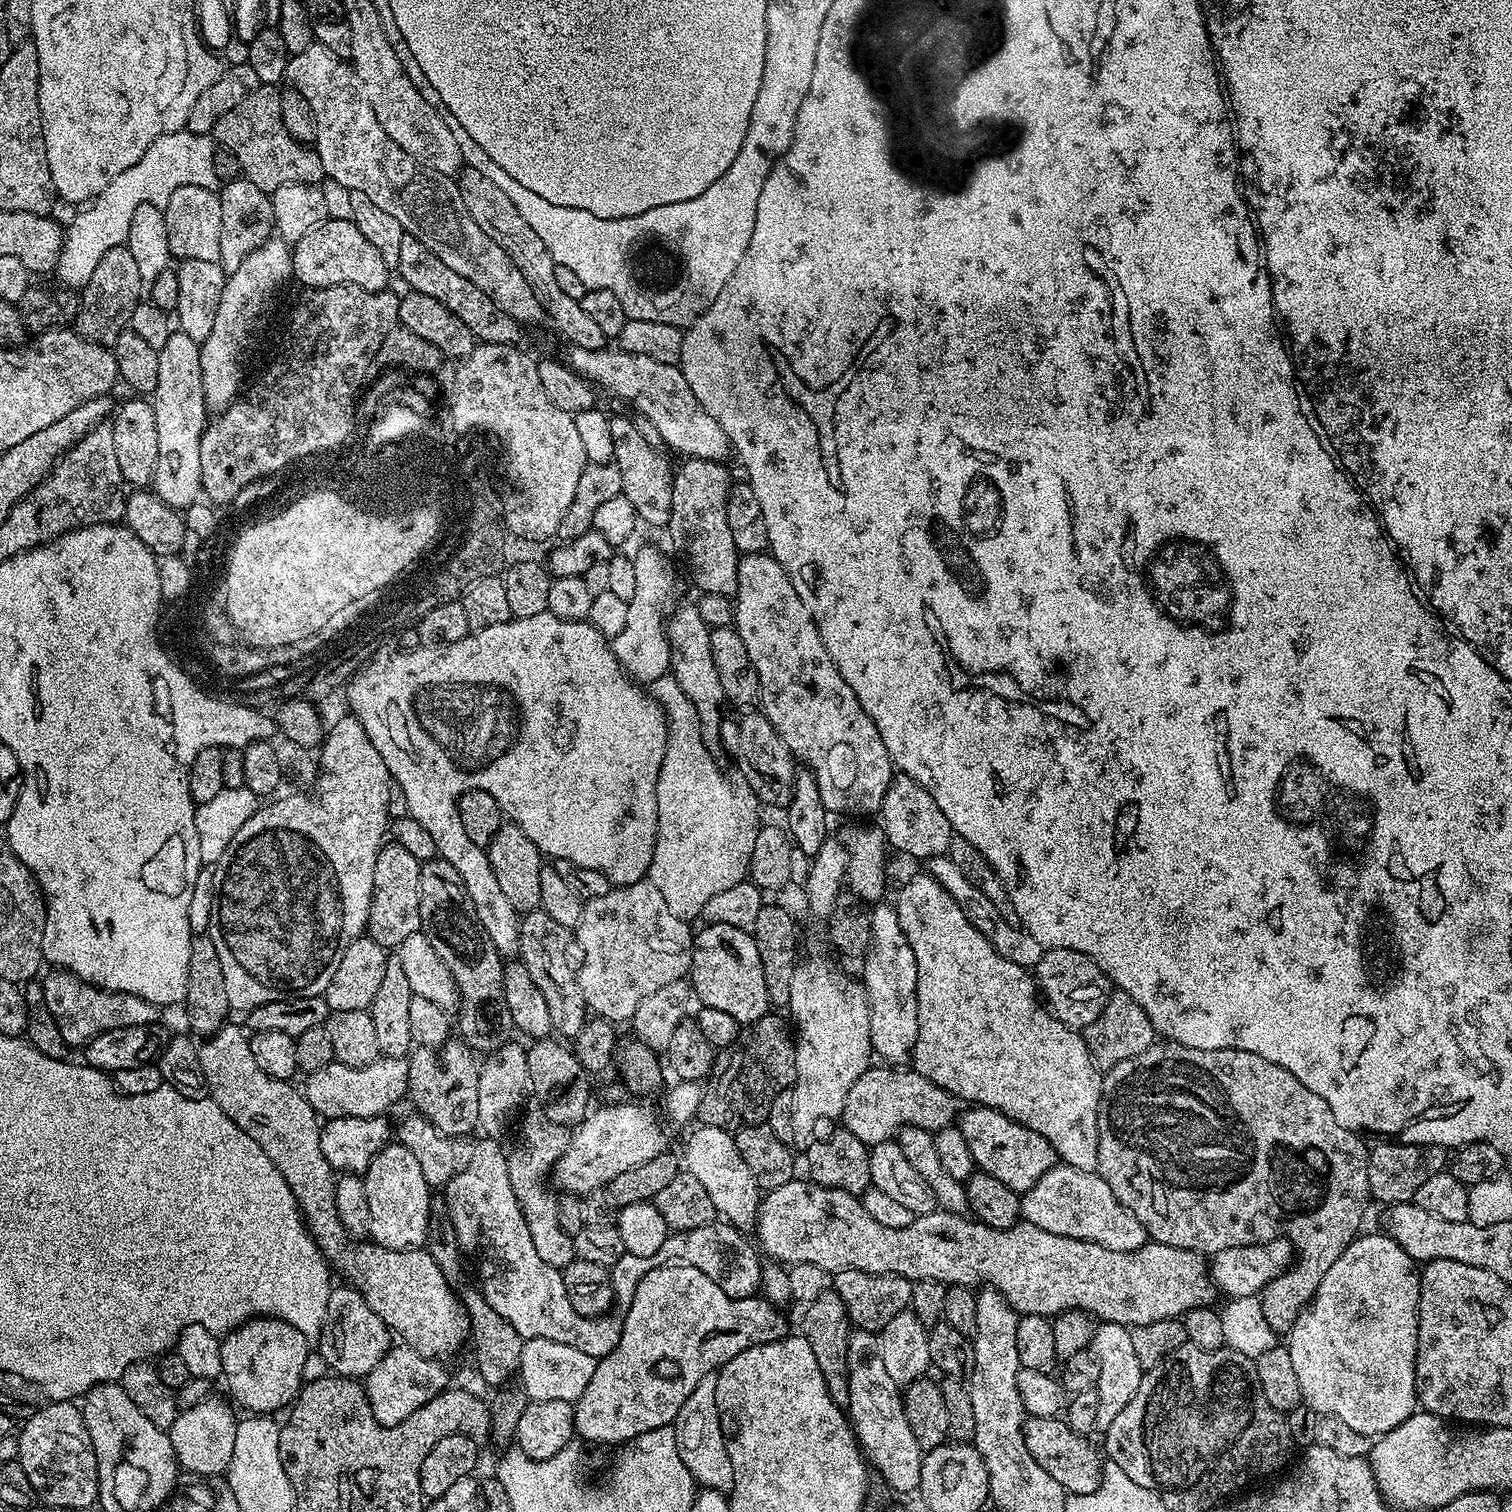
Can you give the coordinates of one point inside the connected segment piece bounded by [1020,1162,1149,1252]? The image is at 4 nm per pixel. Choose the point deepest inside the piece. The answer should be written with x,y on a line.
1066,1201

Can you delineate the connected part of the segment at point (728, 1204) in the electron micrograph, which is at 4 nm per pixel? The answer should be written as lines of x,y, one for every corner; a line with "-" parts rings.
697,1125
686,1140
682,1160
685,1169
691,1173
698,1182
702,1182
710,1202
714,1203
717,1215
741,1230
751,1229
755,1223
760,1209
762,1193
750,1166
742,1159
738,1151
735,1137
725,1128

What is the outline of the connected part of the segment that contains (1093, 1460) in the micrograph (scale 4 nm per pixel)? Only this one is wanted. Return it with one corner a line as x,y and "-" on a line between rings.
1028,1416
1024,1421
1024,1441
1026,1450
1062,1486
1065,1493
1074,1496
1085,1496
1094,1494
1100,1485
1100,1473
1102,1471
1102,1456
1091,1444
1088,1436
1080,1436
1074,1430
1070,1430
1067,1419
1051,1416
1050,1418
1038,1418
1037,1416

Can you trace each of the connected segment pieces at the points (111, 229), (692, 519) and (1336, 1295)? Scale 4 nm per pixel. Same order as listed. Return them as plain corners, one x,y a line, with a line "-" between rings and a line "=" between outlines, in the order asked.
187,130
162,134
148,147
146,154
130,166
130,170
122,170
102,194
87,206
81,207
80,212
72,220
72,225
67,225
64,234
64,245
54,269
63,287
73,290
84,289
90,280
90,274
102,256
108,250
123,245
128,238
130,218
134,218
134,210
143,204
164,205
182,186
202,186
215,189
218,181
214,174
214,154
218,145
211,135
203,136
=
691,458
683,463
681,468
675,469
672,478
672,505
666,532
684,555
684,564
701,593
735,597
740,556
726,519
726,498
734,483
733,477
728,477
729,465
718,460
=
1379,1231
1372,1232
1369,1236
1364,1236
1365,1234
1357,1235
1356,1239
1349,1244
1348,1249
1343,1252
1342,1255
1338,1258
1338,1262
1334,1262
1330,1266
1330,1270
1326,1270
1326,1278
1322,1278
1322,1286
1318,1286
1318,1290
1314,1294
1314,1298
1309,1302
1308,1307
1305,1308
1304,1313
1298,1317
1294,1322
1294,1326
1291,1328
1290,1332
1287,1335
1286,1347
1290,1358
1293,1359
1293,1367
1297,1373
1298,1384
1302,1389
1303,1394
1303,1403
1308,1404
1314,1411
1317,1412
1317,1415
1323,1416
1334,1416
1349,1424
1349,1427
1352,1427
1358,1434
1366,1434
1367,1436
1373,1438
1379,1438
1384,1436
1390,1430
1394,1429
1396,1426
1400,1426
1406,1418
1413,1415
1418,1408
1418,1401
1416,1398
1416,1358
1417,1358
1417,1334
1418,1334
1418,1318
1420,1317
1420,1274
1421,1269
1418,1267
1417,1261
1410,1258
1410,1254
1406,1254
1406,1250
1402,1250
1402,1246
1398,1246
1398,1242
1394,1242
1387,1234
1381,1234

